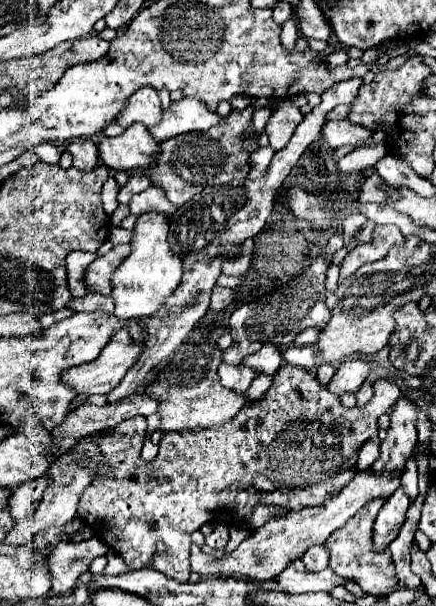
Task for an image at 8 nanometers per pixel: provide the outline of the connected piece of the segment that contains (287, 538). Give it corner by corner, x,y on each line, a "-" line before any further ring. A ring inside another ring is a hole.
359,471
351,485
347,485
337,497
331,497
325,501
325,505
319,507
307,507
301,511
289,511
285,517
271,519
263,527
255,529
231,555
223,555
221,559
213,559
201,551
199,545
191,545
191,571
205,575
205,577
249,577
253,581
267,581
279,575
291,561
301,559
303,553
313,547
327,541
327,537
343,527
367,501
375,497
389,497
399,487
399,477
387,479
387,477
371,477
369,471

